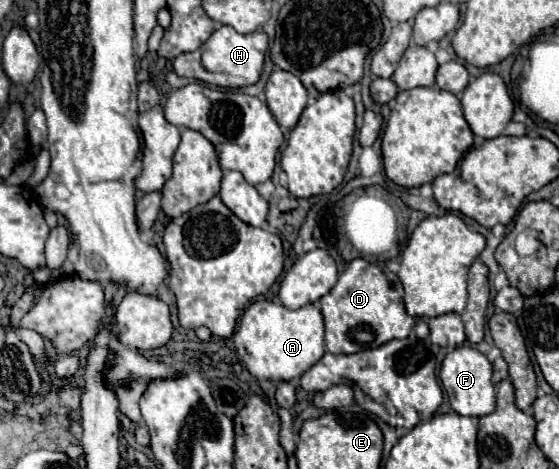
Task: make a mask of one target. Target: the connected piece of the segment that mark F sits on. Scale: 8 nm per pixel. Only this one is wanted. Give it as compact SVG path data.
M458 347L450 351L440 367L440 381L442 381L444 391L448 393L452 411L466 417L482 417L494 411L496 397L494 397L494 385L490 379L492 379L492 365L474 347Z

